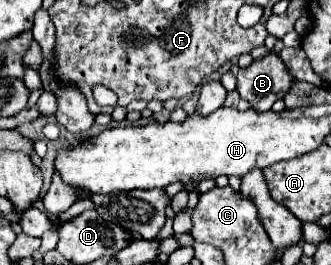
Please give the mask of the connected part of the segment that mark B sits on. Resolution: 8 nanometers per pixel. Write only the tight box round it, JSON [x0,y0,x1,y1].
[236,52,296,112]

